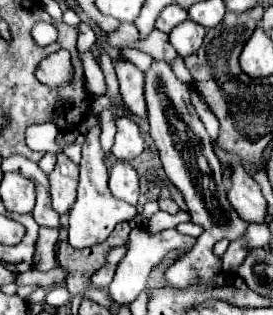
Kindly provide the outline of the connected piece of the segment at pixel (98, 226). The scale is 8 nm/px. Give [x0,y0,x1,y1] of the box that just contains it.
[68,125,136,249]

